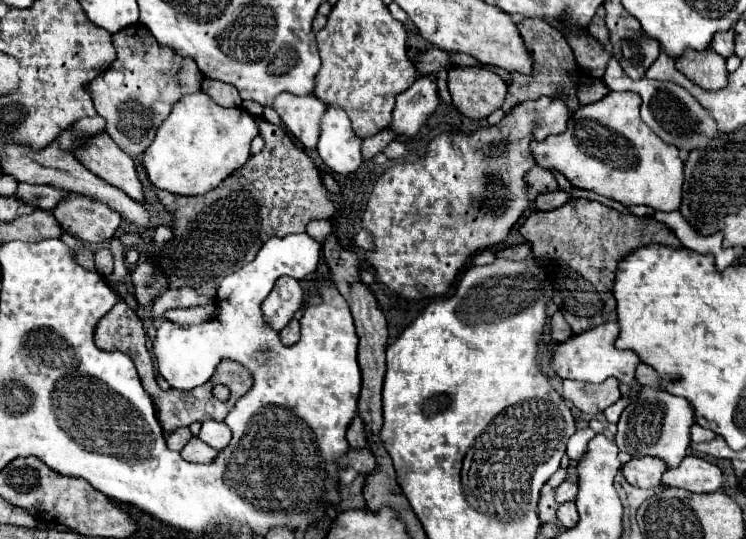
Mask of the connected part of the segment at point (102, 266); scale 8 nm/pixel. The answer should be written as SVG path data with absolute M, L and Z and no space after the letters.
M101 248L95 252L95 260L97 260L97 270L103 276L109 276L113 272L113 254L109 248Z

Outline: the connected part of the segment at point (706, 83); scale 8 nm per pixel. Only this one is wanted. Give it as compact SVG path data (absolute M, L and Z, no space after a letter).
M713 48L709 52L685 52L681 60L675 60L675 66L707 92L717 92L727 86L729 72L725 68L725 58Z

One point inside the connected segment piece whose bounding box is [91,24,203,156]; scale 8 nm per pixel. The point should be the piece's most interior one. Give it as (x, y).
(135, 94)

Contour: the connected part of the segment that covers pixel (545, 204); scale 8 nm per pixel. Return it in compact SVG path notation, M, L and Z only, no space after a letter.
M555 190L555 192L549 192L549 194L537 196L535 206L537 206L537 210L553 210L553 208L559 208L565 202L569 202L569 198L571 196L565 190Z

